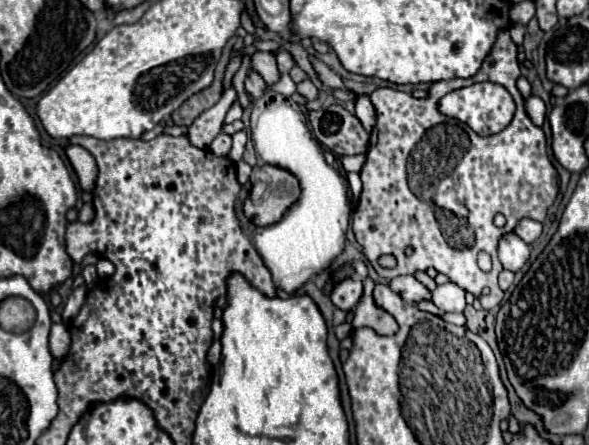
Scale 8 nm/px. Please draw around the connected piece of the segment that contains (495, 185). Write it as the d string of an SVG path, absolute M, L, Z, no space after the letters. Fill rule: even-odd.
M500 31L492 53L484 59L482 69L470 79L432 83L428 99L416 99L408 93L388 87L376 89L370 95L370 101L376 109L376 125L370 133L366 163L360 171L364 189L354 211L352 229L356 241L364 247L364 257L382 279L390 281L398 275L414 275L416 271L434 267L452 283L472 293L484 309L490 311L502 301L504 291L498 287L498 273L502 271L502 263L498 261L496 253L498 241L504 233L514 231L520 219L530 217L534 221L544 221L548 207L558 195L560 183L558 173L546 153L544 131L536 127L526 115L524 99L516 89L518 77L518 47L510 39L508 31ZM482 81L492 81L506 87L506 91L516 101L512 123L502 133L492 137L476 135L466 123L448 119L438 109L438 103L446 93ZM444 177L446 191L436 193ZM522 185L530 185L526 199L520 197ZM436 205L448 213L436 213ZM496 213L506 217L504 227L494 225ZM438 215L444 215L444 219L440 221ZM444 225L450 225L452 229L446 233ZM408 245L414 247L410 257L404 255ZM478 251L486 251L492 257L492 269L488 273L480 271L476 265ZM386 253L392 253L398 259L394 269L382 269L378 265L378 257Z

